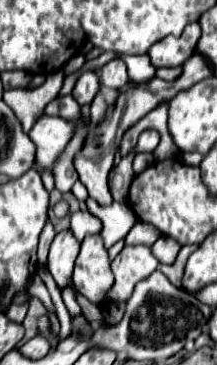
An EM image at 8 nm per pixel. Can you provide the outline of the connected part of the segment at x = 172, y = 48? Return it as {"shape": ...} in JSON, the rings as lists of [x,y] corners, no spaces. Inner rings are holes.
{"shape":[[[191,23],[181,37],[169,37],[155,43],[147,55],[155,67],[181,67],[195,53],[199,35],[199,23]]]}

